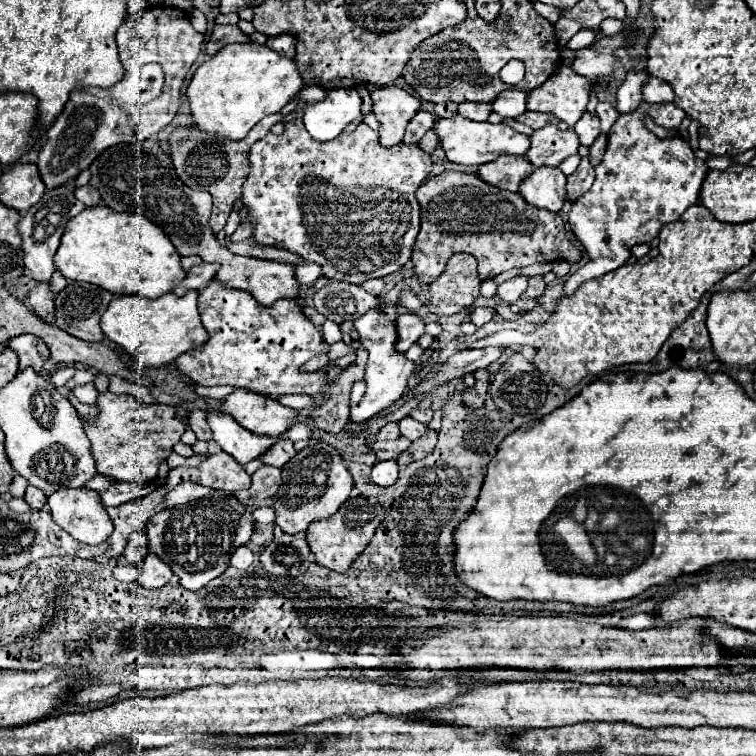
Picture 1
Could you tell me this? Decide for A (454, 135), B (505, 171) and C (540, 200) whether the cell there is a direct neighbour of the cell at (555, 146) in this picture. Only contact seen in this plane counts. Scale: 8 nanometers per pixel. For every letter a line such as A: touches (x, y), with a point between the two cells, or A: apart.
A: touches (529, 146)
B: touches (529, 161)
C: touches (547, 166)

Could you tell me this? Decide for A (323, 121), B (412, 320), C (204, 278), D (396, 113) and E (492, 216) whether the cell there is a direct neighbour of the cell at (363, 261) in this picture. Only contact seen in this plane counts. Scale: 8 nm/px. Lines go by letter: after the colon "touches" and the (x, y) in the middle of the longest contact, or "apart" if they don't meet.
A: touches (315, 138)
B: apart
C: apart
D: touches (386, 146)
E: touches (420, 218)

